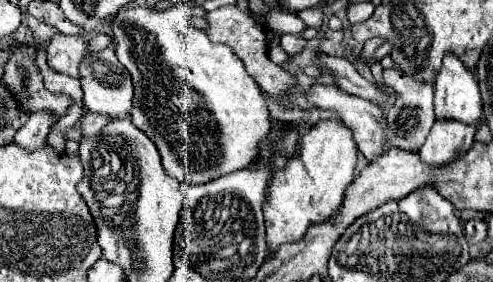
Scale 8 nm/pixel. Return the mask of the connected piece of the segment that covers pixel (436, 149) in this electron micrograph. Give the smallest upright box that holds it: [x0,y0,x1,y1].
[418,121,476,165]

